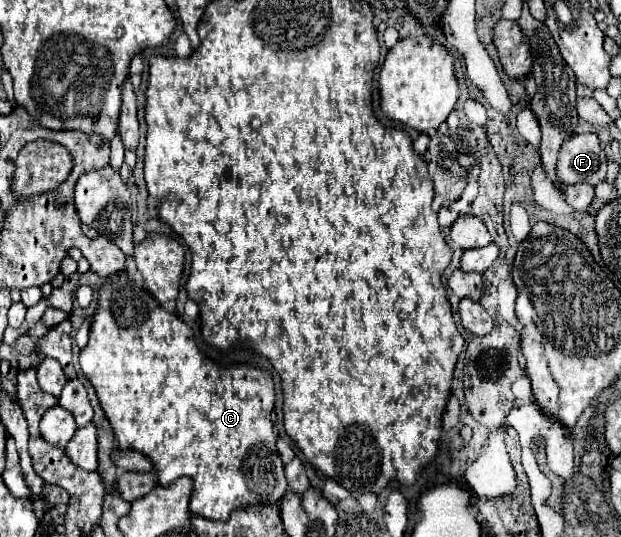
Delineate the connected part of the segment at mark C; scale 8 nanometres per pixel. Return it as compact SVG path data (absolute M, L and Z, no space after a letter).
M125 271L111 275L111 281L105 283L99 291L99 307L97 307L97 313L95 313L93 323L91 323L89 343L85 349L81 349L79 365L81 365L83 375L95 387L99 405L113 427L119 449L133 449L133 451L139 451L141 455L145 455L147 459L151 459L151 463L155 467L157 483L161 487L169 487L171 481L175 481L177 477L183 477L183 475L193 479L193 493L191 493L191 503L189 503L191 515L201 515L201 517L211 519L211 521L227 521L235 509L249 507L253 503L253 499L259 499L261 505L275 505L283 499L283 495L287 491L287 479L283 475L283 463L281 463L281 457L279 457L277 447L275 447L277 439L275 439L273 423L271 423L271 411L275 405L275 391L273 391L271 375L265 373L263 369L253 369L253 367L245 367L245 365L219 367L213 361L209 361L205 355L199 353L189 325L183 323L175 313L165 311L143 287L133 283Z

